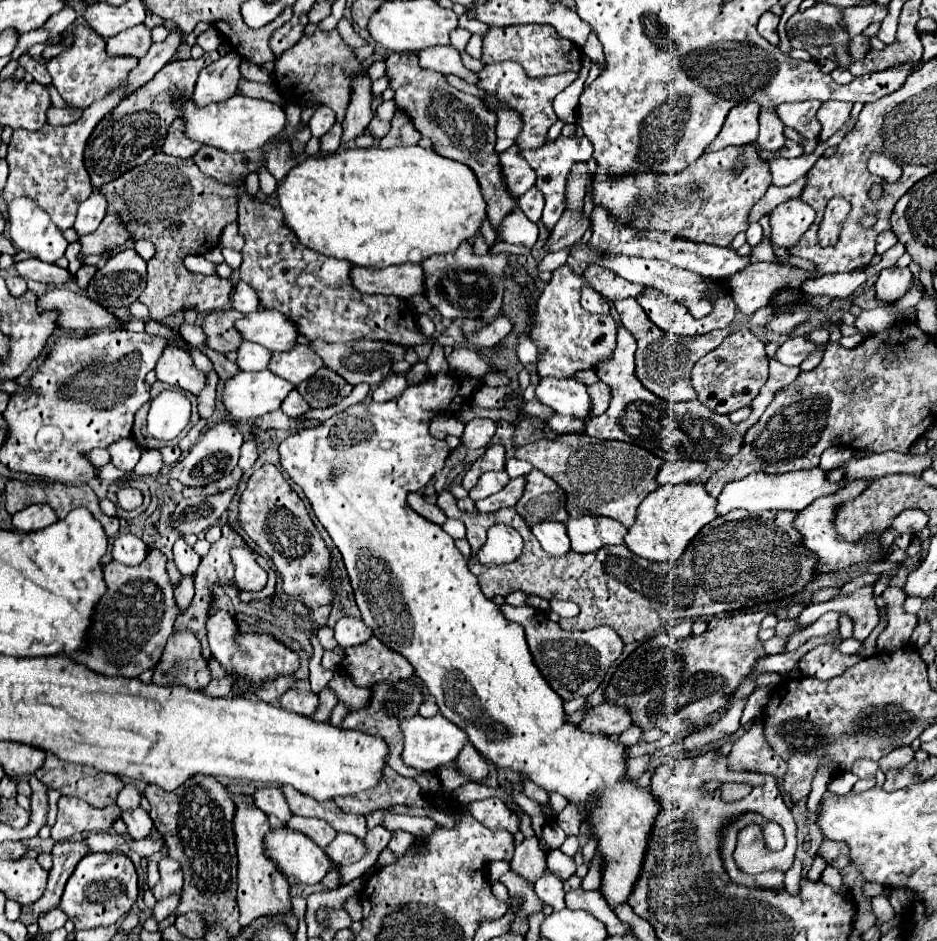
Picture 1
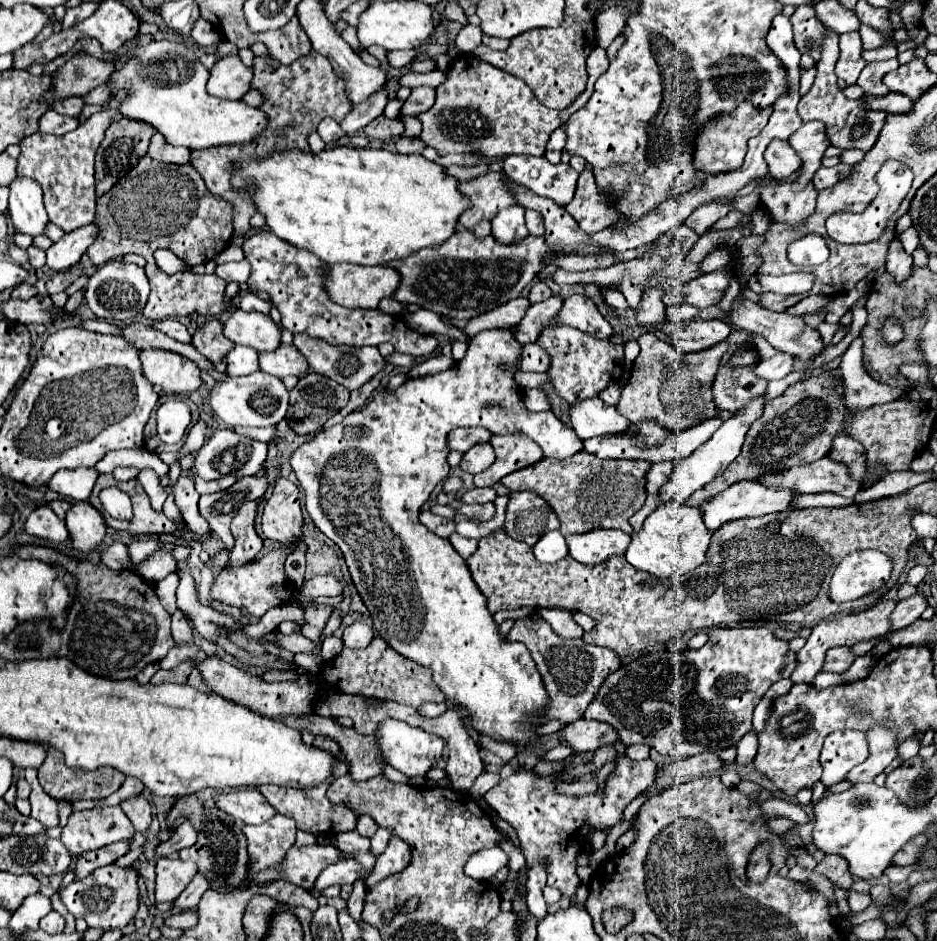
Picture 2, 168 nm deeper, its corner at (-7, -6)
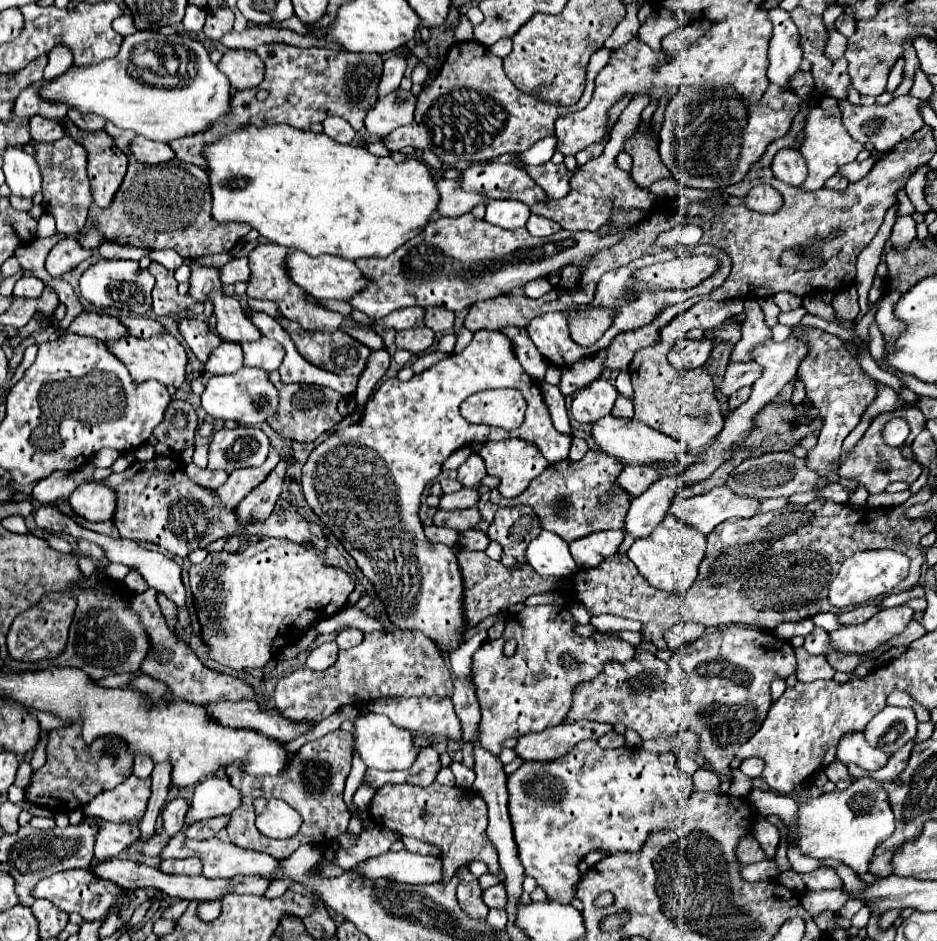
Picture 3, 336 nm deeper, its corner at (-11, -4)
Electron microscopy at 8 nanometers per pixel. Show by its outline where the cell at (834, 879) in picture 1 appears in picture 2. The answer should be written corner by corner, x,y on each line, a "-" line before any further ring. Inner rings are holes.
851,893
849,895
851,911
865,911
869,905
871,905
871,897
869,895
861,895
861,893

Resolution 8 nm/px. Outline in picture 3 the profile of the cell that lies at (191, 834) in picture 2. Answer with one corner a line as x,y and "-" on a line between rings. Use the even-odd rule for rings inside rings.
213,817
207,821
195,821
187,827
187,837
189,839
211,839
217,835
219,829
227,825
229,817

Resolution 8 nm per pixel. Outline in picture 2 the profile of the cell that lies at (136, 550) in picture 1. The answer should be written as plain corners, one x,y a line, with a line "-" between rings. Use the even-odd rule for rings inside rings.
111,543
101,551
101,563
109,569
125,569
129,567
129,555
127,555
127,545
125,543

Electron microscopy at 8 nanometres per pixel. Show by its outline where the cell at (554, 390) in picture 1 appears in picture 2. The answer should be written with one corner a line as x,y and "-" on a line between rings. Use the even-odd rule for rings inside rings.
589,399
579,407
571,407
571,423
579,439
591,439
599,435
619,435
631,427
615,407
605,405
601,399

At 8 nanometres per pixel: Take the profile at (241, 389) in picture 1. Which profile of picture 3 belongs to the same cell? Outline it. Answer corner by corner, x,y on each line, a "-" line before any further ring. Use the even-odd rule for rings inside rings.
243,367
237,373
231,375
215,375
207,381
205,391
201,395
201,405
207,411
207,415
215,419
233,419
241,425
259,425
269,421
273,413
279,409
279,391
269,381
269,373
265,369
253,369

